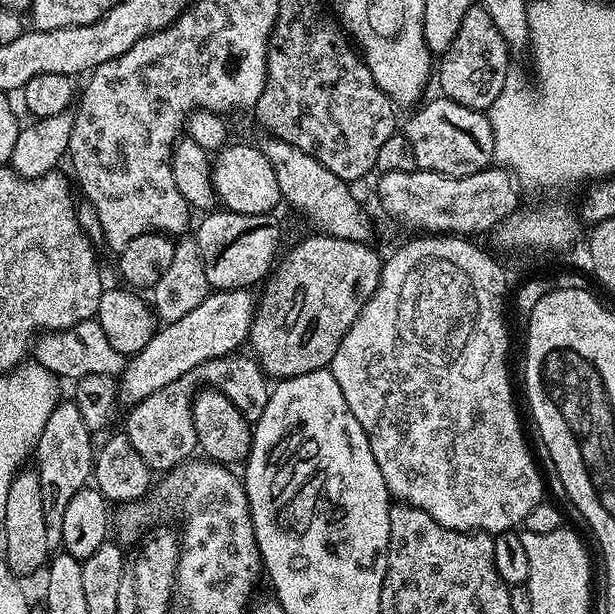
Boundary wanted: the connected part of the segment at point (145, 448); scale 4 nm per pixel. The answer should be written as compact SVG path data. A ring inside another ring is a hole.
M190 376L164 386L158 393L149 395L141 403L130 406L125 432L137 455L145 459L152 471L169 471L180 462L188 460L196 452L195 428L191 414L192 389ZM191 389L191 390L190 390ZM188 392L188 393L187 393Z

